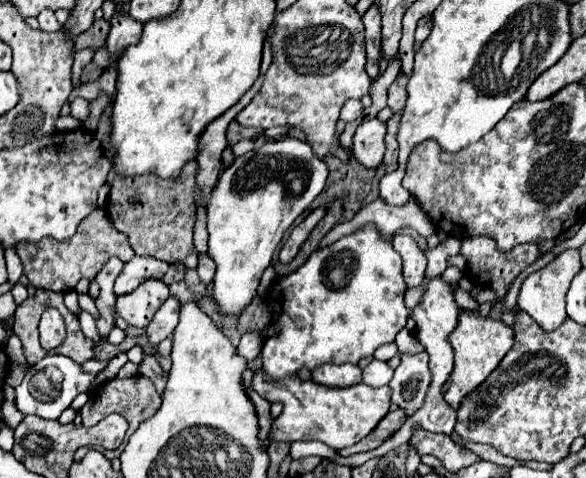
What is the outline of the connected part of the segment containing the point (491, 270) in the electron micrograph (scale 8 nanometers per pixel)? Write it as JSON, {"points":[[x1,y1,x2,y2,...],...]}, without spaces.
{"points":[[483,235,483,237,469,237,469,239,465,239,463,245,461,245,461,253,463,253,463,255,467,257,467,261,469,261,467,275,469,275,475,283,479,283,479,285,485,285,485,283,487,283,487,285,499,295,499,301,505,297,511,281,513,281,527,265,531,265,531,263,539,257,539,249,537,249,535,243,523,243,523,245,519,245,519,247,513,247,511,251,501,251,501,249,497,247,497,243,495,243,493,239,489,239,489,237,485,237,485,235]]}

